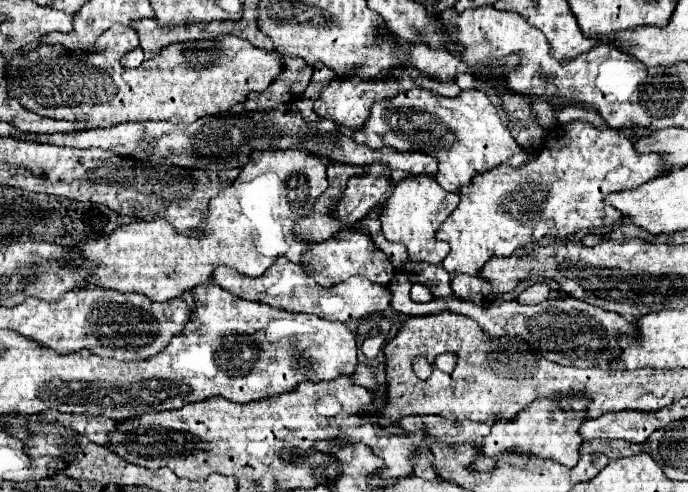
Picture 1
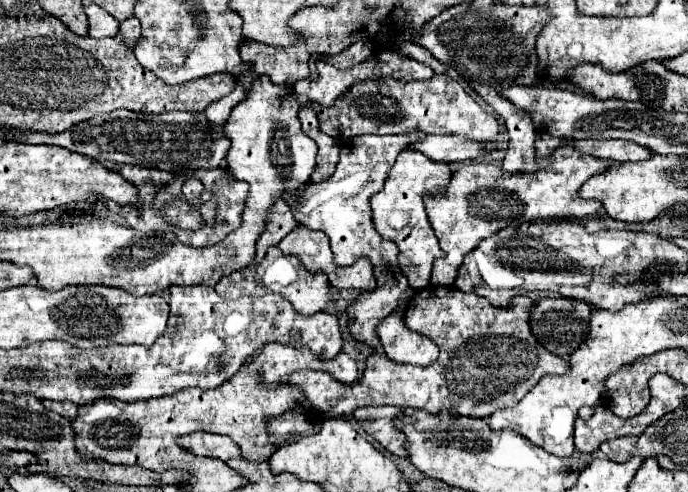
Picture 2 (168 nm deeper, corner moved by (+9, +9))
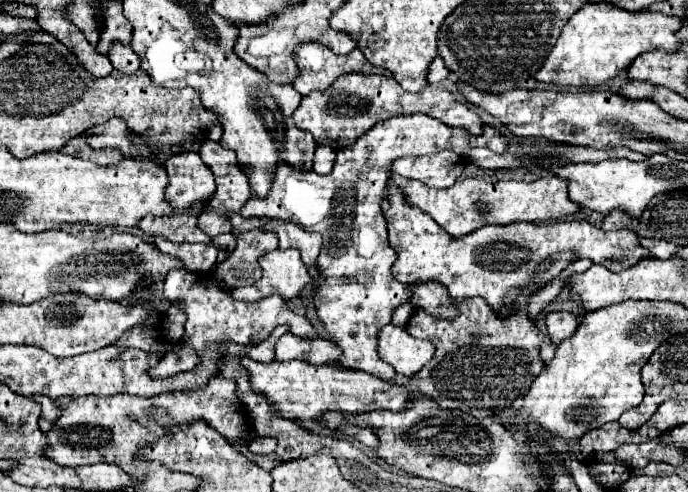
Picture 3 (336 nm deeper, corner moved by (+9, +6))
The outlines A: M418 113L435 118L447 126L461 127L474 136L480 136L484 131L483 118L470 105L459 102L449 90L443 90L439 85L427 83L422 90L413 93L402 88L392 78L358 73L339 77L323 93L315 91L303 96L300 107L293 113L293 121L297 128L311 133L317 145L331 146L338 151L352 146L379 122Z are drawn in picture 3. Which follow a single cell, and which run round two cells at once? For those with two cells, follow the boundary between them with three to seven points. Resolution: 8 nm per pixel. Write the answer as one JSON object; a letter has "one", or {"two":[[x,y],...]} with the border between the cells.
{"A":"one"}

